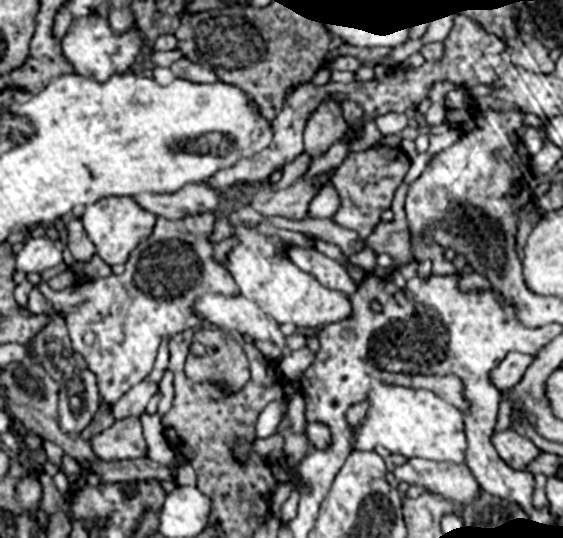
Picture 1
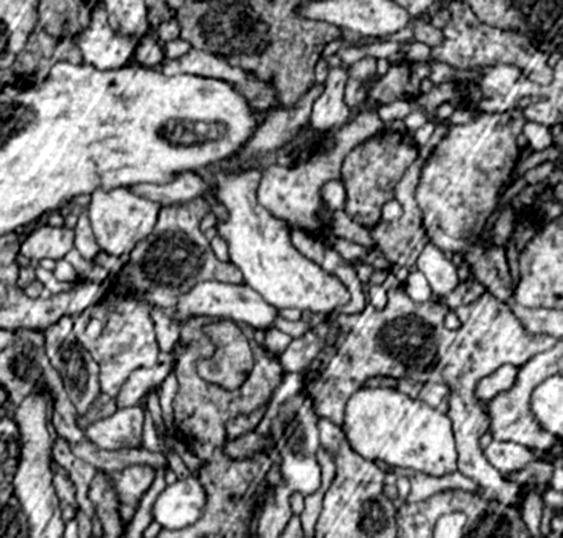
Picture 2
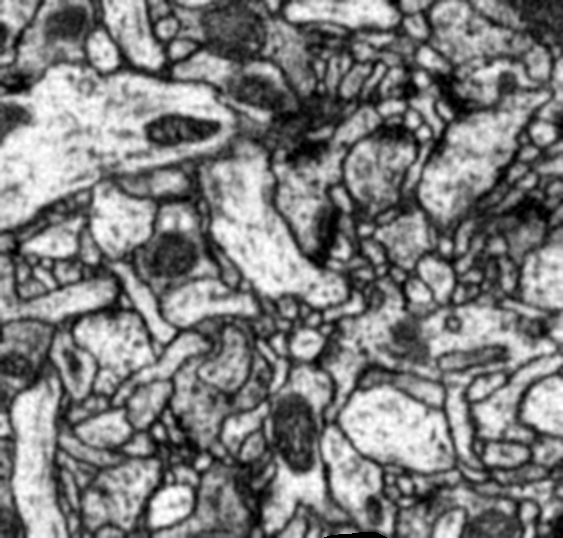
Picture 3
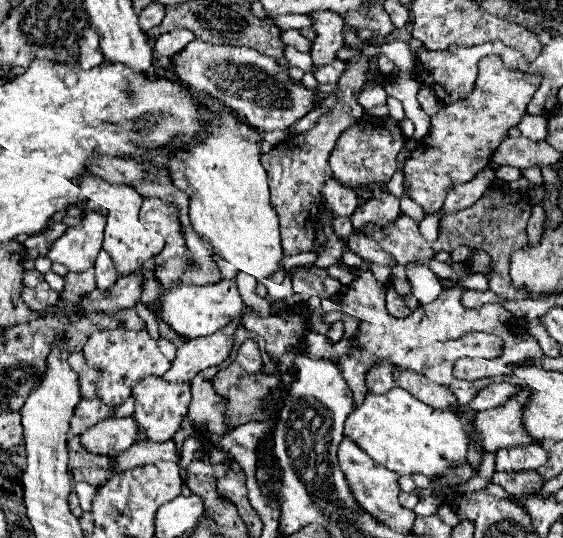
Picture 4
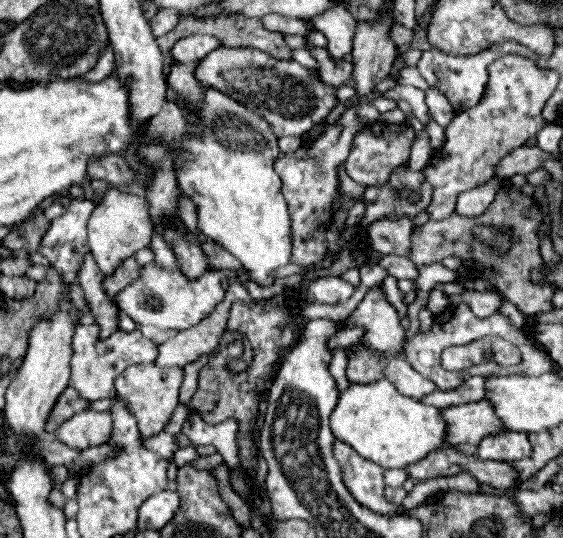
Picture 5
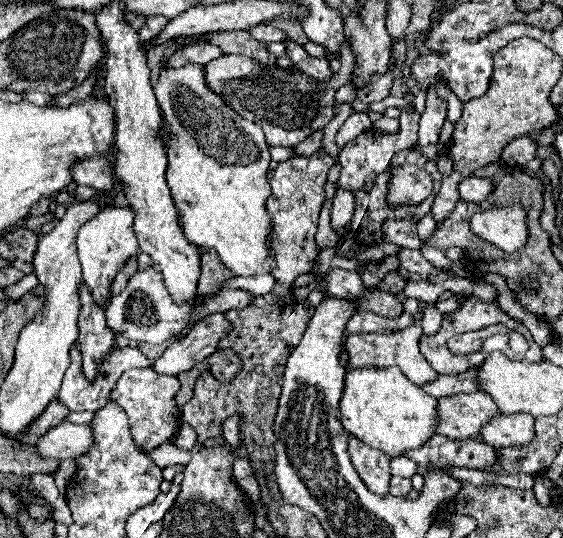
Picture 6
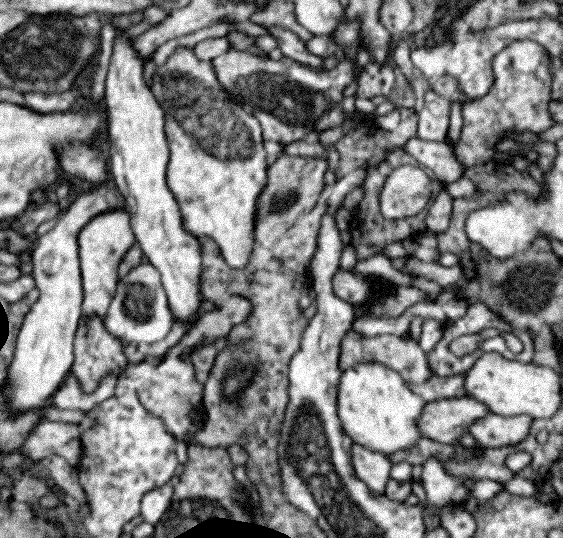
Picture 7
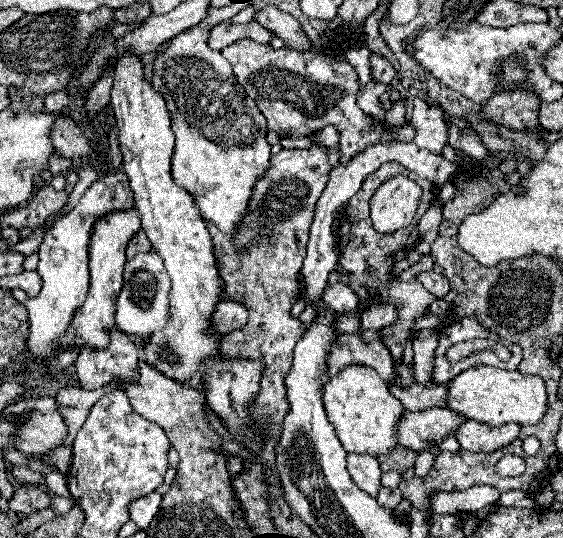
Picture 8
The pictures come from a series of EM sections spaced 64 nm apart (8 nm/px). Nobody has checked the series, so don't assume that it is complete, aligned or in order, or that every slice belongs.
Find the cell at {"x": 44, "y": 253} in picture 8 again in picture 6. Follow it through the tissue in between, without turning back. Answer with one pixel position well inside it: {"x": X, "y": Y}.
{"x": 42, "y": 356}

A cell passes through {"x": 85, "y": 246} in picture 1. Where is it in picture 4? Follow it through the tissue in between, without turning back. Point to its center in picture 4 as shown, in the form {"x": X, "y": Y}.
{"x": 106, "y": 275}

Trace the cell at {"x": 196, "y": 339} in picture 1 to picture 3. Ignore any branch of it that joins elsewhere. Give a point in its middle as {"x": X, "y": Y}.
{"x": 229, "y": 370}

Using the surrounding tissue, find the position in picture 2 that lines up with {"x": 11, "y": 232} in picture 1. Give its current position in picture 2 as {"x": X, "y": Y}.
{"x": 16, "y": 222}

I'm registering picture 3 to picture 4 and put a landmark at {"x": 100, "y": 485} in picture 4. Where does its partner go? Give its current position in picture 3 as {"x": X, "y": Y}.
{"x": 86, "y": 478}

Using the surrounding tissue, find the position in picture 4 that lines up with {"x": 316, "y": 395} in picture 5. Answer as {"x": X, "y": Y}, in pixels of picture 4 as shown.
{"x": 330, "y": 402}

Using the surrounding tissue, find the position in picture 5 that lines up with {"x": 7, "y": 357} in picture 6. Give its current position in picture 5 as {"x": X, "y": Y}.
{"x": 15, "y": 346}

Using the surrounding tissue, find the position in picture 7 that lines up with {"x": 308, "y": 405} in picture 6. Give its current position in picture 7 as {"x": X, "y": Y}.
{"x": 307, "y": 408}

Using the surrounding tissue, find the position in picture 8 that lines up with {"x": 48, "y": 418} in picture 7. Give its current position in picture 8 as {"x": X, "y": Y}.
{"x": 55, "y": 410}

